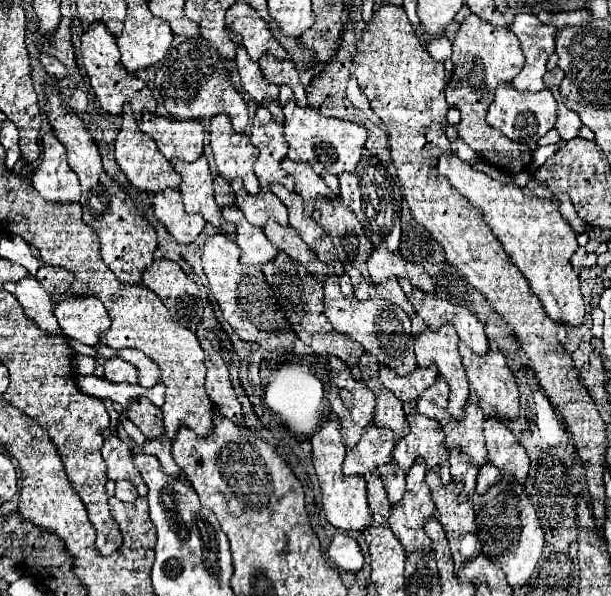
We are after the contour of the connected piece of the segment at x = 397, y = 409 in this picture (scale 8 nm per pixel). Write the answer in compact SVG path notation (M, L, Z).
M366 381L366 385L374 391L376 395L376 415L374 415L374 425L386 427L394 433L396 441L406 437L408 433L408 423L406 415L402 409L402 403L386 389L380 385L380 381Z

